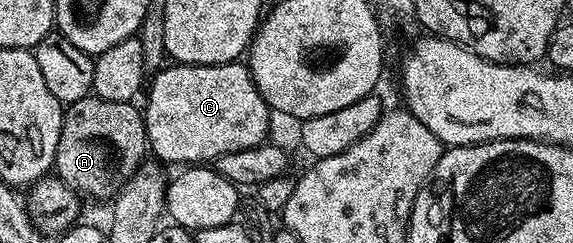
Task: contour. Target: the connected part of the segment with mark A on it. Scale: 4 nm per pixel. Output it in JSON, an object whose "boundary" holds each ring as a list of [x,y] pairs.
{"boundary":[[[94,94],[66,105],[54,171],[80,197],[114,201],[144,163],[149,148],[147,131],[142,111],[135,106],[132,101],[109,102]]]}

